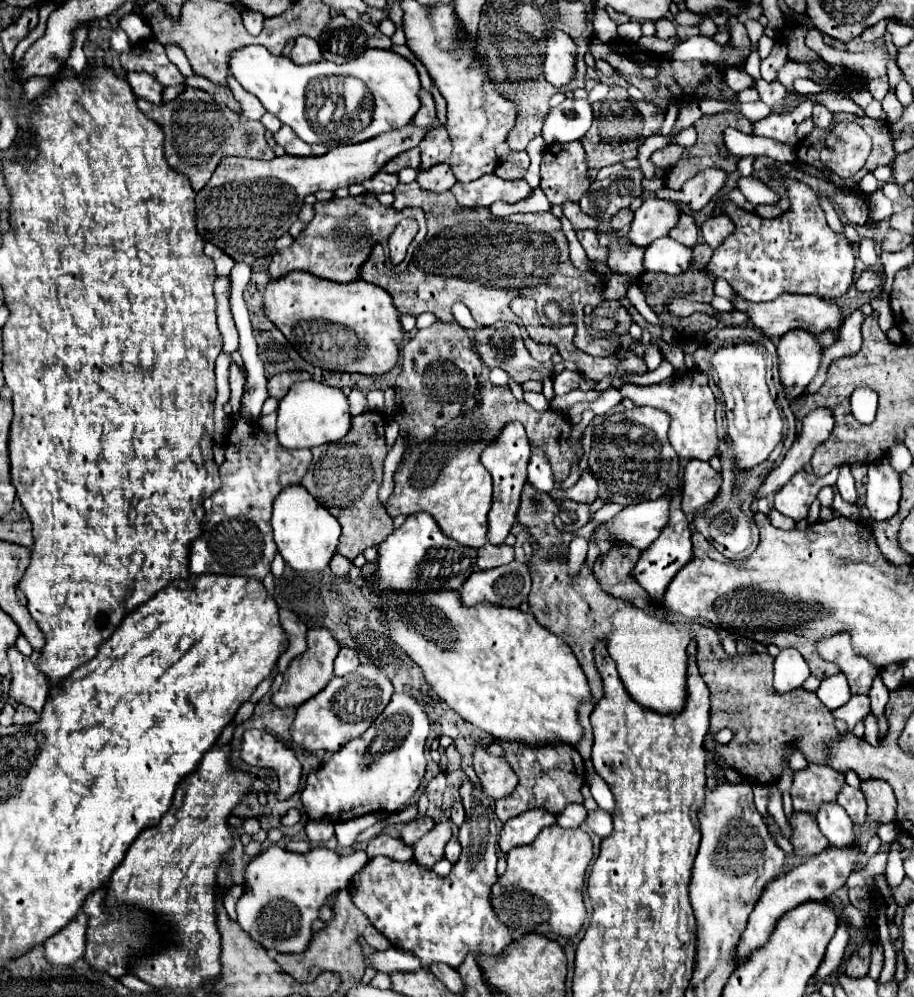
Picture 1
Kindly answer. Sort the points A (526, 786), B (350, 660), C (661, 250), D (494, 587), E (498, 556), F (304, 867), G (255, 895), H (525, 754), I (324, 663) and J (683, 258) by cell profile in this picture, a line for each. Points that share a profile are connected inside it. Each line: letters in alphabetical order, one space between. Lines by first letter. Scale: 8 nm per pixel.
A H
B
C J
D
E
F G
I

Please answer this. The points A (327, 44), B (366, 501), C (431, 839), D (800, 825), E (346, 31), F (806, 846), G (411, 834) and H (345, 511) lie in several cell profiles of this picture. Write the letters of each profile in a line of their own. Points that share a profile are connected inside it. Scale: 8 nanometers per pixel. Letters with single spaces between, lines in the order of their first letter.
A E
B H
C
D F
G

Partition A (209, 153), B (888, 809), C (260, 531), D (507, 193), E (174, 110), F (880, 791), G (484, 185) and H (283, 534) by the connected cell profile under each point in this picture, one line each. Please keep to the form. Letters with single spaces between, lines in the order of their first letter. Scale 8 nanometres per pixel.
A E
B F
C
D G
H

